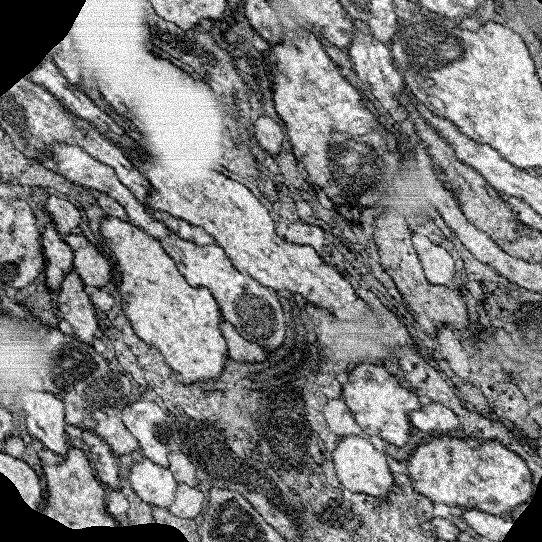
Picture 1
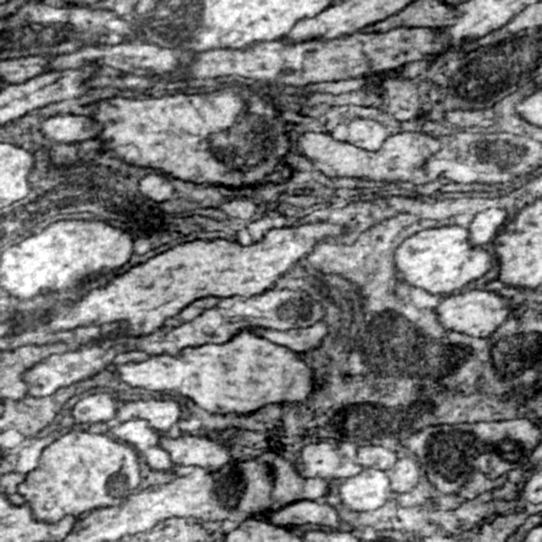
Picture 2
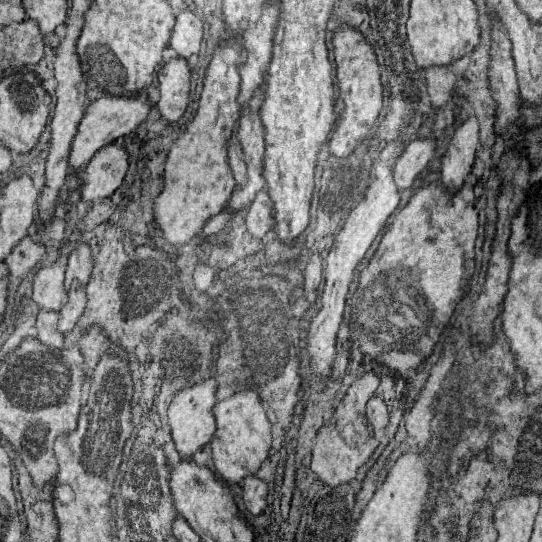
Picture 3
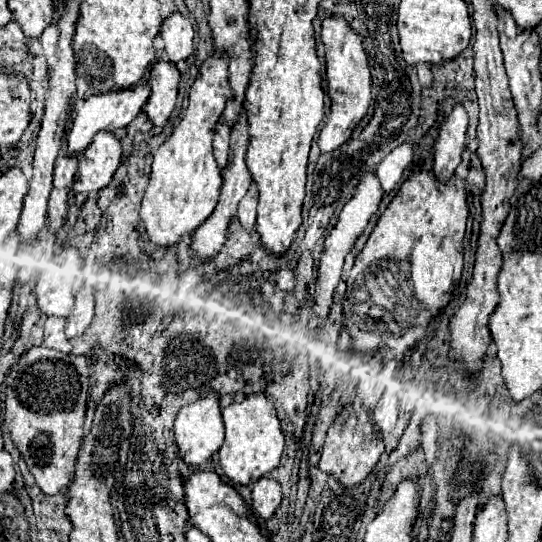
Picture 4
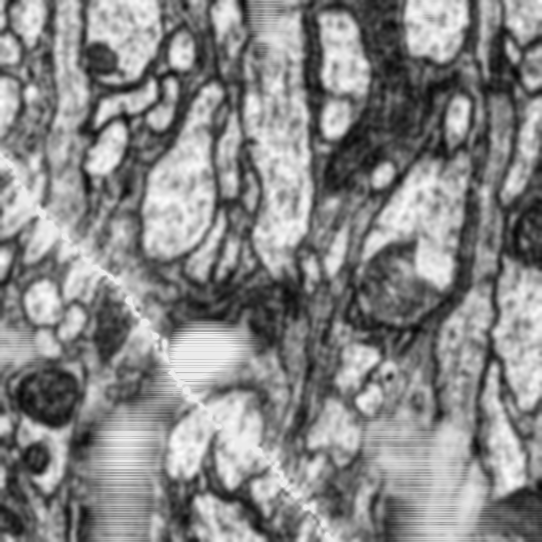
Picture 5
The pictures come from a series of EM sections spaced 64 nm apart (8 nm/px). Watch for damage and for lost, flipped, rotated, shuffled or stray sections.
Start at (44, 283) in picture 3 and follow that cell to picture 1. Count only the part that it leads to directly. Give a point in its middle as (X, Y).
(157, 485)

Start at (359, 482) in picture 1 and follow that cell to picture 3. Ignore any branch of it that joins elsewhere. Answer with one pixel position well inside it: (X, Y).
(192, 421)

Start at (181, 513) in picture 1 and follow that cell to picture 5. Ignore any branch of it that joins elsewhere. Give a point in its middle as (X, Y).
(44, 339)

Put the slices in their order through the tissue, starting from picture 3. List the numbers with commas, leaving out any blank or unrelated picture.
3, 4, 5, 2, 1

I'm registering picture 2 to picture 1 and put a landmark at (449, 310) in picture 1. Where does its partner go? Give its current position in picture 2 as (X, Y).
(407, 149)

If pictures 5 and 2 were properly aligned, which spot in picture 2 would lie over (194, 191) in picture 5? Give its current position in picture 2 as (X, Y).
(218, 360)

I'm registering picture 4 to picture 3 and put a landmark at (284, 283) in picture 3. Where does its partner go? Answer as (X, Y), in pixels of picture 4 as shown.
(274, 280)

